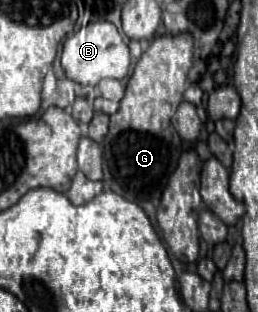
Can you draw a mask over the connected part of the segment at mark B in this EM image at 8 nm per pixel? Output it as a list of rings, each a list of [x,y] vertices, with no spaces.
[[[92,22],[66,38],[62,50],[62,68],[66,76],[78,84],[98,84],[102,78],[122,80],[130,68],[128,44],[112,22]]]

